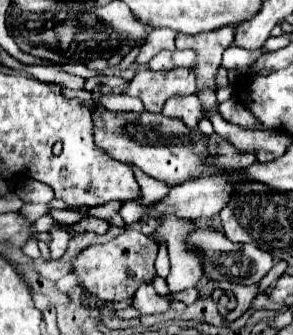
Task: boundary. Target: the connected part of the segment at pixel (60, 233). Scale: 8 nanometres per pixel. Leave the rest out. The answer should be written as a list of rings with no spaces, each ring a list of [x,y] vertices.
[[[57,221],[53,223],[53,227],[49,229],[49,235],[51,235],[49,259],[59,259],[59,257],[65,255],[67,245],[69,245],[69,241],[71,241],[71,237],[73,237],[71,227],[73,227],[73,225],[59,225]]]

